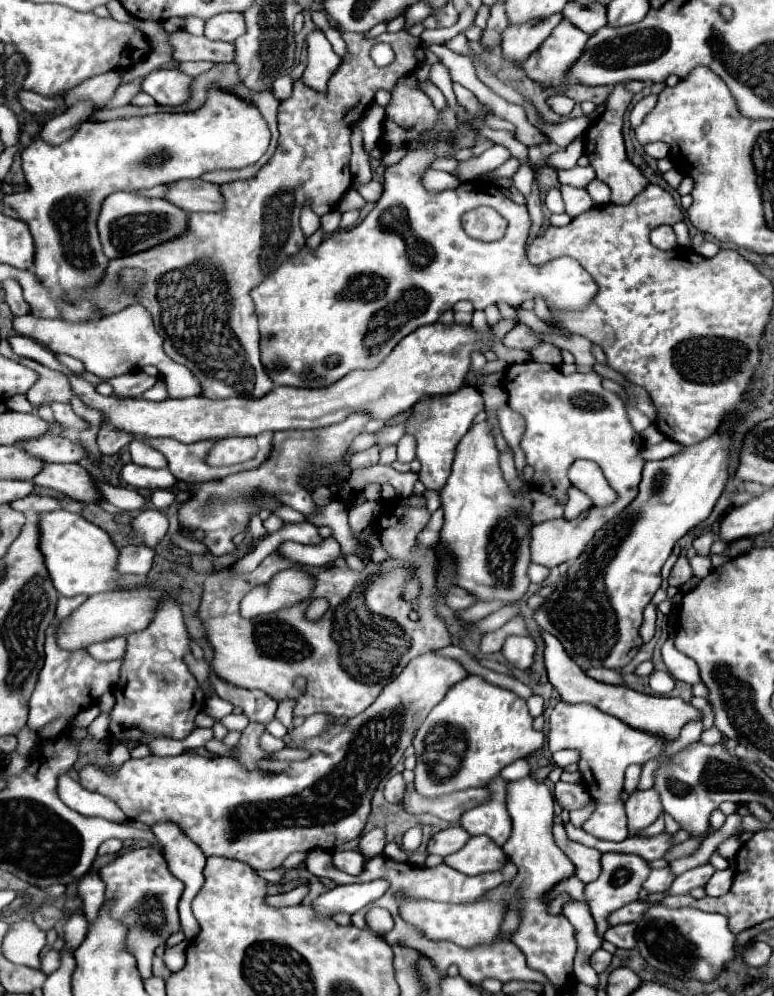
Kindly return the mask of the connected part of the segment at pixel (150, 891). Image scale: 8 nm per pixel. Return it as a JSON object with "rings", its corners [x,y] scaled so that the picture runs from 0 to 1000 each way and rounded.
{"rings":[[[199,850],[171,852],[158,856],[158,860],[129,872],[129,881],[137,887],[137,903],[150,903],[142,913],[142,919],[165,931],[165,953],[171,955],[171,959],[176,959],[183,983],[191,983],[196,981],[199,953],[212,947],[222,937],[233,935],[230,905],[238,887],[217,874],[212,858]]]}

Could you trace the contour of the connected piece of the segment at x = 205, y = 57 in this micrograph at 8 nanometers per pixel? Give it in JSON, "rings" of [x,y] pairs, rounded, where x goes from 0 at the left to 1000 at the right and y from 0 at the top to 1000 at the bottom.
{"rings":[[[227,31],[220,35],[227,61],[274,61],[297,63],[302,59],[302,45],[289,41],[271,41],[266,37],[245,35],[243,31]]]}

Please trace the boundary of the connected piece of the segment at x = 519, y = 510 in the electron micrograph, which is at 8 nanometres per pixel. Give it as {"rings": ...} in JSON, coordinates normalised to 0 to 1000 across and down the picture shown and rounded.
{"rings":[[[630,423],[610,427],[607,433],[594,441],[594,447],[589,449],[584,475],[576,483],[576,487],[568,493],[568,503],[574,511],[574,529],[568,535],[568,545],[584,553],[592,565],[589,581],[587,585],[607,595],[615,595],[618,601],[633,603],[633,601],[649,601],[649,603],[672,603],[685,587],[682,581],[682,567],[685,567],[685,529],[682,515],[687,513],[687,503],[669,497],[656,489],[656,485],[649,479],[646,467],[643,467],[643,451],[638,447],[636,439],[636,427]]]}

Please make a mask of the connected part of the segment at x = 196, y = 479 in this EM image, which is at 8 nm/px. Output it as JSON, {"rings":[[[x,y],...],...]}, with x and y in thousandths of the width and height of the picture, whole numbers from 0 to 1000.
{"rings":[[[341,433],[341,435],[336,435],[336,437],[331,439],[331,441],[333,441],[333,455],[331,455],[328,461],[323,461],[323,463],[318,463],[318,465],[297,467],[297,469],[271,469],[271,467],[266,465],[266,459],[269,459],[269,455],[274,453],[274,447],[276,447],[279,443],[256,443],[256,445],[248,445],[248,447],[238,447],[238,445],[222,443],[222,441],[186,441],[186,443],[194,445],[199,451],[204,451],[204,453],[217,461],[217,471],[222,473],[222,477],[225,477],[227,481],[235,481],[235,483],[240,483],[240,485],[261,485],[261,483],[279,483],[279,481],[287,481],[287,479],[292,479],[292,477],[300,477],[300,475],[307,475],[307,473],[318,473],[318,471],[328,471],[331,467],[339,467],[339,465],[346,461],[349,451],[351,451],[351,449],[349,449],[349,447],[351,447],[349,437],[351,437],[351,435]]]}

